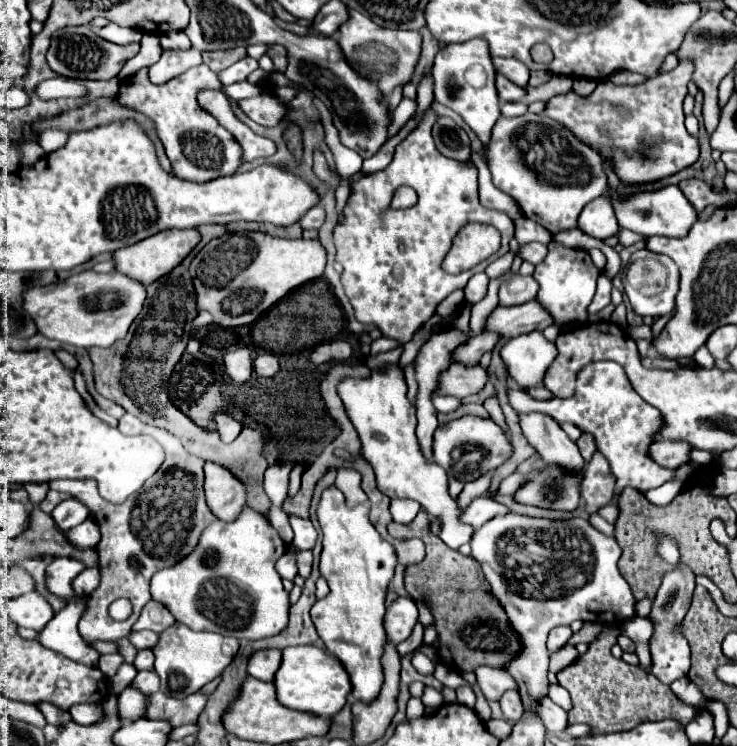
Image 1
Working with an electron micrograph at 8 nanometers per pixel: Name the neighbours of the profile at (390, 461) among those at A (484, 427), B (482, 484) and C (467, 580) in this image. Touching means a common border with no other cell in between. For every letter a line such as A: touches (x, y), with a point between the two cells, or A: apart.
A: touches (440, 465)
B: touches (458, 505)
C: touches (446, 543)

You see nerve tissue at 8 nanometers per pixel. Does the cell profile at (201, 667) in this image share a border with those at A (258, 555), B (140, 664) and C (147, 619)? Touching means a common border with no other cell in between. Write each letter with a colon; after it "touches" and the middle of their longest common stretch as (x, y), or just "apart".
A: touches (207, 631)
B: touches (154, 658)
C: touches (168, 627)

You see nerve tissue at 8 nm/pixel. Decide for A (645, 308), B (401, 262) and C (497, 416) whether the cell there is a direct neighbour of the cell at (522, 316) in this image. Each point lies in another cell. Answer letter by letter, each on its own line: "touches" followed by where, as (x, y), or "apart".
A: apart
B: apart
C: apart

